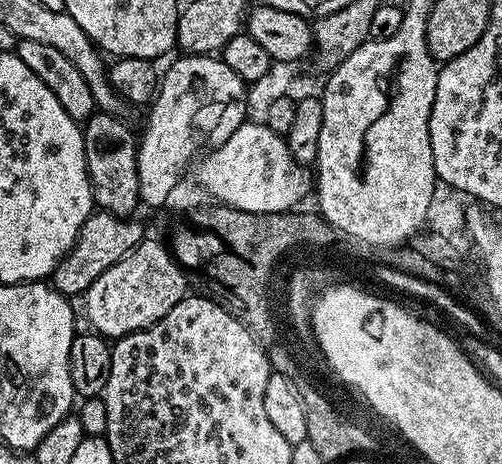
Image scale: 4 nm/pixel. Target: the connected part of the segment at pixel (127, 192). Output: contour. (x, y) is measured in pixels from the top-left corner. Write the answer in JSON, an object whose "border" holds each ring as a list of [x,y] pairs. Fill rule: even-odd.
{"border":[[[96,111],[87,121],[82,122],[83,142],[85,143],[85,155],[87,156],[87,174],[91,177],[91,193],[94,204],[104,212],[117,217],[128,218],[136,207],[140,206],[140,183],[137,171],[137,155],[139,147],[136,134],[131,134],[131,129],[122,121],[122,116],[113,113]]]}

